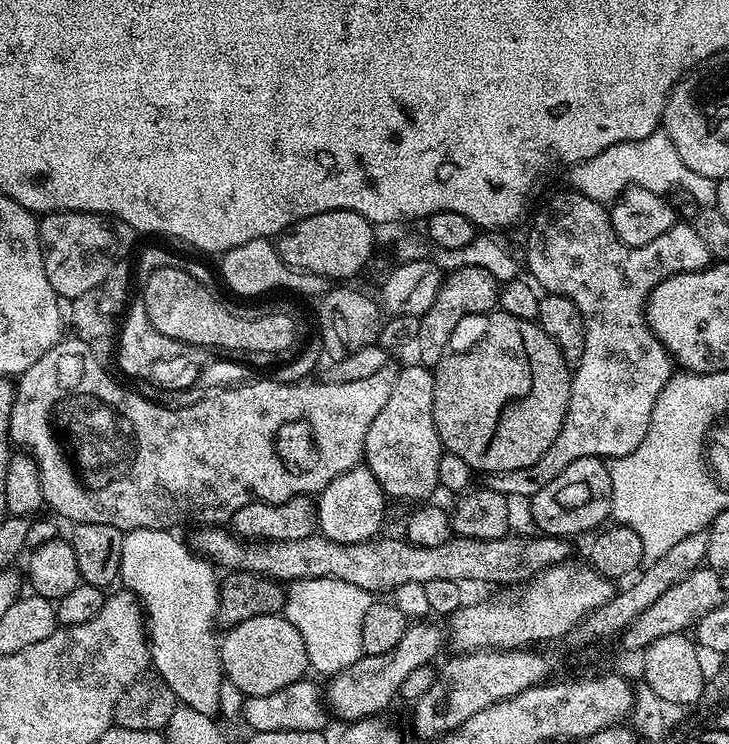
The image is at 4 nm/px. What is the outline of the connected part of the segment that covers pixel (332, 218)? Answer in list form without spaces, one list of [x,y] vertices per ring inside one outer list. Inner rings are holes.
[[[330,210],[302,218],[275,237],[276,253],[300,272],[324,276],[330,282],[348,282],[368,264],[372,256],[373,225],[362,214],[350,210]]]

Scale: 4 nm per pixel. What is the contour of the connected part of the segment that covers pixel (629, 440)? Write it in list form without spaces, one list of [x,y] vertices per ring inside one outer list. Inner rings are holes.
[[[567,191],[550,197],[541,206],[540,213],[533,218],[532,229],[528,232],[528,268],[532,271],[531,279],[541,289],[570,298],[570,302],[578,306],[578,314],[582,314],[584,319],[586,350],[582,350],[582,358],[574,366],[566,418],[562,422],[562,430],[558,430],[558,438],[550,442],[550,450],[546,450],[546,454],[542,454],[534,466],[522,466],[522,470],[509,472],[489,472],[483,477],[483,487],[498,490],[498,494],[509,498],[530,498],[538,494],[542,486],[558,478],[558,474],[562,474],[570,462],[578,462],[578,458],[625,456],[639,446],[642,438],[646,438],[654,402],[674,374],[672,355],[652,333],[644,316],[648,295],[654,286],[658,286],[658,282],[674,274],[702,270],[713,263],[710,250],[706,250],[702,238],[694,234],[691,223],[677,222],[670,230],[666,230],[666,234],[658,234],[654,242],[632,248],[617,238],[612,217],[605,205],[586,198],[586,194],[581,192]]]

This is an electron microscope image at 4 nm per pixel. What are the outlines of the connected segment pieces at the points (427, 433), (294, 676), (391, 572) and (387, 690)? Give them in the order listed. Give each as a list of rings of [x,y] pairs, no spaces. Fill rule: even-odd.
[[[419,362],[403,365],[398,374],[398,382],[394,382],[394,390],[390,394],[390,398],[386,401],[386,406],[382,406],[382,411],[378,413],[378,418],[374,418],[374,422],[370,422],[368,433],[366,434],[366,442],[364,443],[364,458],[363,463],[374,474],[374,478],[378,478],[378,486],[382,486],[385,497],[396,500],[416,500],[412,502],[424,502],[429,499],[428,496],[432,491],[437,491],[438,488],[438,458],[442,451],[440,435],[434,426],[434,378],[432,377],[433,369]]]
[[[283,615],[259,616],[236,624],[223,633],[219,646],[220,667],[226,680],[238,686],[245,697],[274,694],[282,686],[305,679],[310,668],[302,634]]]
[[[200,526],[195,529],[190,547],[193,552],[200,553],[206,560],[211,560],[217,569],[228,572],[253,572],[269,576],[272,580],[291,582],[302,579],[342,579],[350,582],[353,586],[361,587],[362,590],[371,594],[384,592],[391,594],[395,588],[405,582],[431,582],[438,578],[450,578],[467,582],[477,580],[480,584],[500,584],[499,586],[515,586],[521,582],[527,582],[532,576],[538,575],[542,570],[550,566],[560,564],[573,555],[572,548],[563,536],[515,536],[509,534],[497,540],[479,540],[478,538],[462,538],[453,535],[451,540],[442,542],[442,546],[414,546],[403,538],[397,540],[384,540],[377,538],[373,541],[354,542],[353,544],[339,544],[330,538],[319,534],[307,536],[301,540],[282,542],[281,540],[269,540],[267,542],[249,542],[241,540],[235,532],[224,526]]]
[[[429,622],[409,623],[406,634],[398,641],[394,650],[386,650],[386,654],[374,654],[373,656],[362,655],[360,660],[352,666],[342,669],[333,675],[326,684],[326,704],[333,717],[341,716],[344,722],[353,720],[366,720],[375,717],[388,703],[399,697],[402,681],[407,678],[418,666],[426,666],[435,661],[440,647],[446,644],[446,636],[436,624]]]

